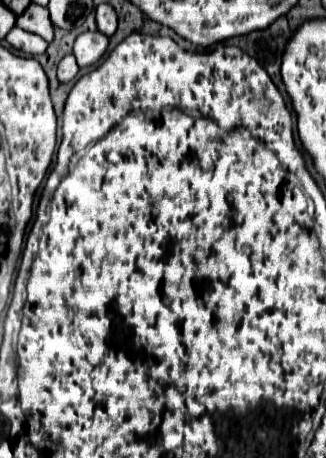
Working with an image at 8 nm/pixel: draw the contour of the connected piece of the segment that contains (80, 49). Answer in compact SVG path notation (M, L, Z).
M82 32L74 42L74 58L80 68L94 66L108 48L108 36L100 32Z

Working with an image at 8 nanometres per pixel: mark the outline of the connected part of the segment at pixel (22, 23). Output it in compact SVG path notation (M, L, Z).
M30 4L18 18L16 18L16 26L20 26L26 32L38 34L40 38L44 38L46 42L50 42L54 38L54 26L48 18L48 10L36 4Z

